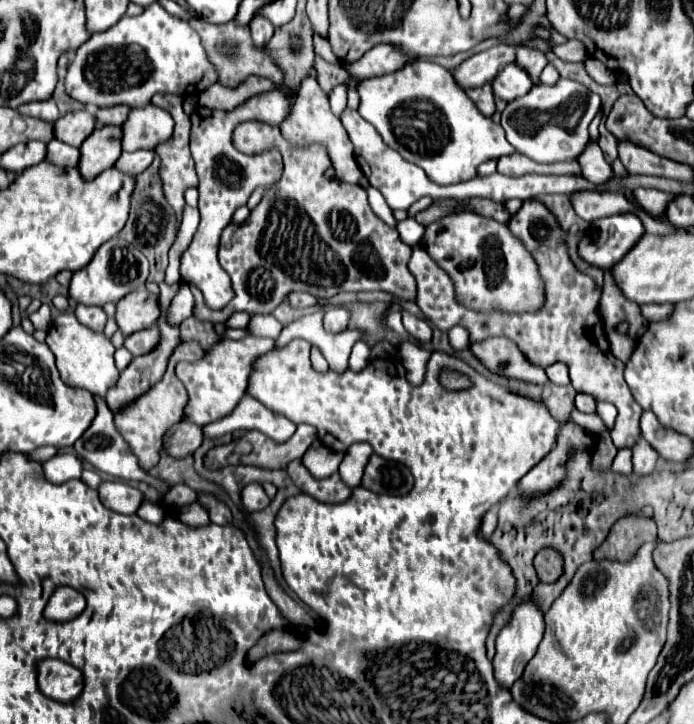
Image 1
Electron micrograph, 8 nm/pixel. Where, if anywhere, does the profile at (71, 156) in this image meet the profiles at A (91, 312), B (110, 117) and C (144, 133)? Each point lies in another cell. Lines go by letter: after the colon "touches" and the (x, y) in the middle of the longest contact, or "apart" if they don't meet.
A: apart
B: apart
C: apart

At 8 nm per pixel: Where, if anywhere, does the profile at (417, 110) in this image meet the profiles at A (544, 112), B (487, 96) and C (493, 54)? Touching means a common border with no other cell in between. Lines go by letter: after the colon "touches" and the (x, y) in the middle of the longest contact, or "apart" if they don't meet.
A: touches (506, 138)
B: touches (475, 105)
C: touches (457, 81)

